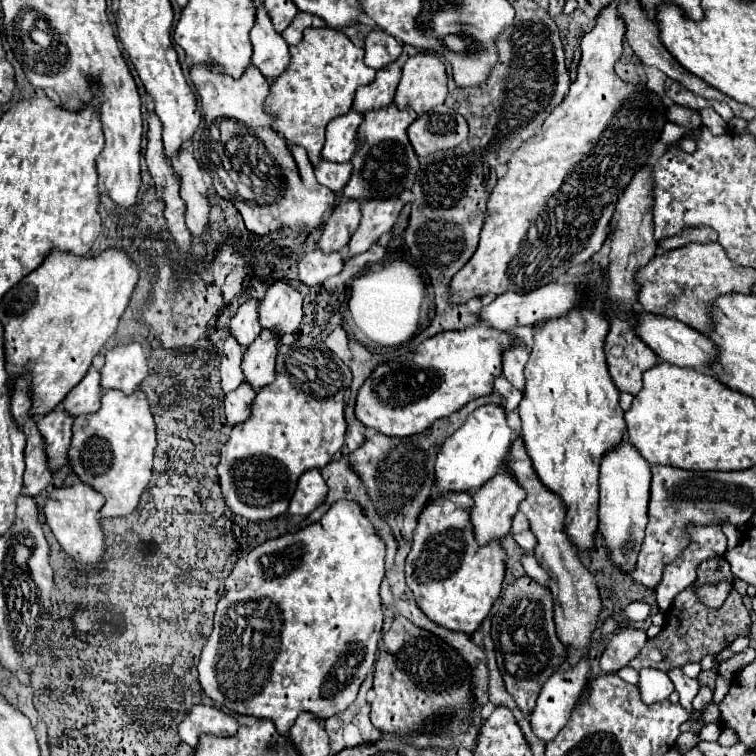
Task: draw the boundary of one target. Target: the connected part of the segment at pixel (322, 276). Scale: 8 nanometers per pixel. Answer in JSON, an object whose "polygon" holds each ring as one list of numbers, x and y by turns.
{"polygon":[[314,250,298,262,298,276,306,286,320,286,324,280,338,276,342,268,344,260,338,252,334,252,332,256,324,256,322,252]]}

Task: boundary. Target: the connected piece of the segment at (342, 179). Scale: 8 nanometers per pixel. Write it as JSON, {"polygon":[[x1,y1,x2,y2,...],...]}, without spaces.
{"polygon":[[324,160,316,166,316,178,326,188,340,192,350,178,350,162,346,164,326,164]]}

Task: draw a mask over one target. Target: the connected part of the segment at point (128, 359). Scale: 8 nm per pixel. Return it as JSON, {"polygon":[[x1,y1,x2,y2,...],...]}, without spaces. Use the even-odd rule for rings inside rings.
{"polygon":[[140,342,120,344,106,352,106,364,102,368,104,390,118,388,124,394,134,392,148,376,148,360]]}

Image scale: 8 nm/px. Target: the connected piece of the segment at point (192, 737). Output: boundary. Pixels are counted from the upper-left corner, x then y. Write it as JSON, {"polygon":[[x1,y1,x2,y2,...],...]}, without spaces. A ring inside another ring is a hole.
{"polygon":[[194,706,190,714,180,722,180,738,196,748,200,744,200,736,234,736,238,732,238,720,230,714,224,714,212,706]]}

